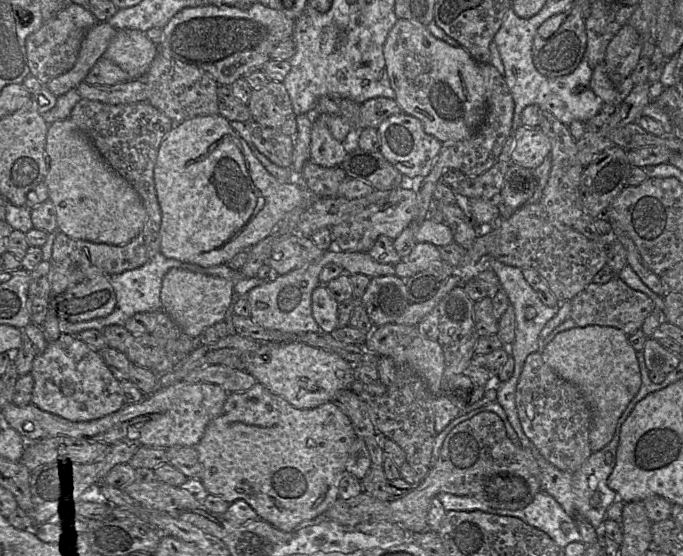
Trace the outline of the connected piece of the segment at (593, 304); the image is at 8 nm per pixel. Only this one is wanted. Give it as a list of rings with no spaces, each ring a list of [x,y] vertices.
[[[618,276],[604,284],[589,283],[570,302],[570,318],[577,327],[609,326],[621,330],[626,335],[639,330],[647,315],[656,309],[647,295],[630,288]]]

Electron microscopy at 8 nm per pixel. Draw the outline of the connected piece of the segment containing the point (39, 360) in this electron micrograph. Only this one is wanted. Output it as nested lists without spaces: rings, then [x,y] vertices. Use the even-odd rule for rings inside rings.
[[[62,334],[56,341],[48,343],[43,353],[36,354],[30,374],[33,378],[31,404],[72,422],[102,418],[118,411],[125,405],[120,381],[107,367],[99,352],[85,344],[77,336]]]

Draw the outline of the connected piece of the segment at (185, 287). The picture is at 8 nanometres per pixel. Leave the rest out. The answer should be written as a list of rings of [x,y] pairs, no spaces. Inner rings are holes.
[[[172,268],[162,282],[160,300],[162,310],[188,336],[198,338],[208,327],[223,321],[233,297],[233,282],[203,273]]]

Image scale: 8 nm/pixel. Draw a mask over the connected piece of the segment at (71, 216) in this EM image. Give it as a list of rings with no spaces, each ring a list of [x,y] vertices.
[[[69,118],[55,121],[48,126],[45,155],[49,159],[49,165],[43,183],[48,189],[48,199],[55,207],[58,231],[72,239],[110,245],[127,244],[140,233],[147,218],[140,196],[133,186],[103,159],[87,135]]]

